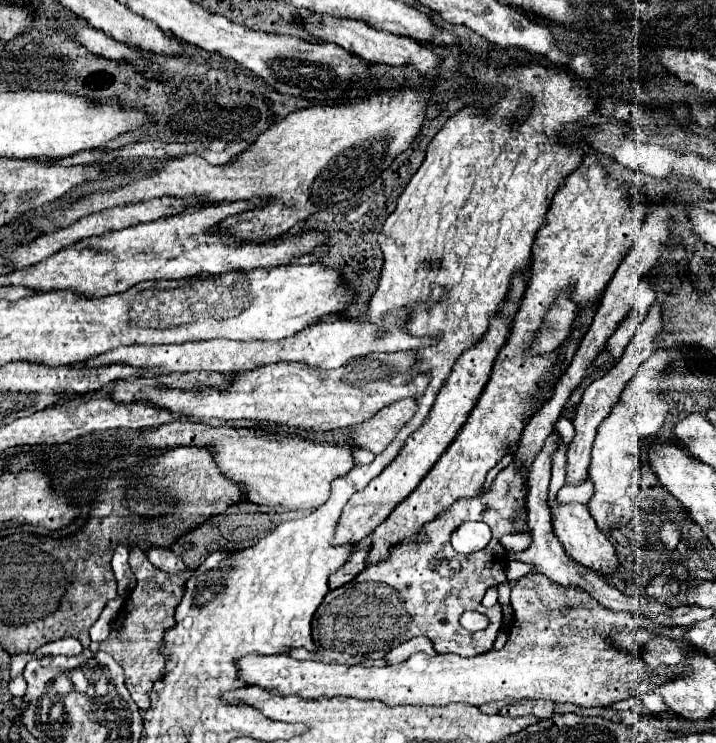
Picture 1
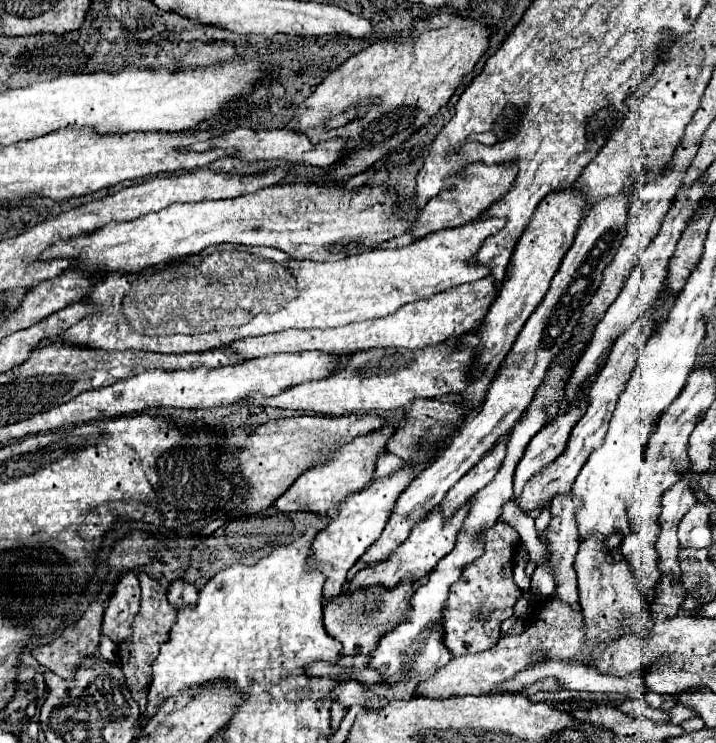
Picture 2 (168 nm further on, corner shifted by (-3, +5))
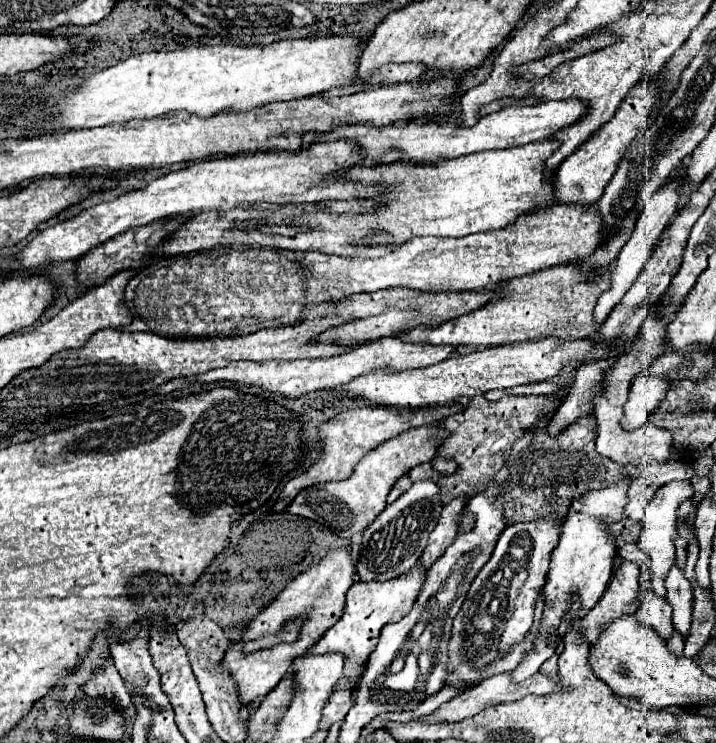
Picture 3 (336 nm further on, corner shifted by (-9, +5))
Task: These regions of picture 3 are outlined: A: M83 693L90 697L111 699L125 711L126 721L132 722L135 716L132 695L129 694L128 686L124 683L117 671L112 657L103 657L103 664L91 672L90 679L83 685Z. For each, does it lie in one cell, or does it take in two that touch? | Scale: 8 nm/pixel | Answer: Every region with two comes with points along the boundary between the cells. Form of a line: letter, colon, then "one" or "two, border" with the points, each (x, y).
A: one

